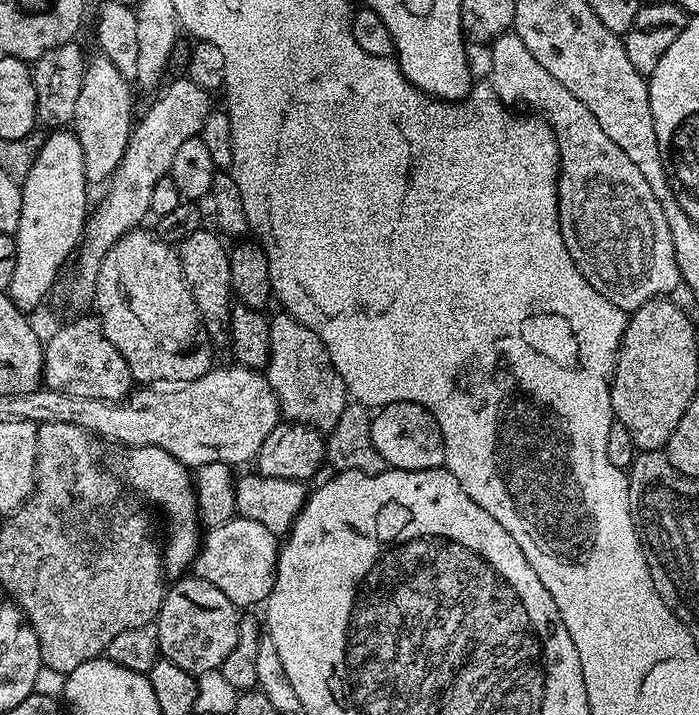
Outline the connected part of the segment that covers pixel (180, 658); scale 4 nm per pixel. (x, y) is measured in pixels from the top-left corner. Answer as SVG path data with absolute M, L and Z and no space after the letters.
M195 574L177 579L164 593L164 601L154 621L158 630L161 657L193 674L215 672L234 650L240 633L241 609L218 586Z

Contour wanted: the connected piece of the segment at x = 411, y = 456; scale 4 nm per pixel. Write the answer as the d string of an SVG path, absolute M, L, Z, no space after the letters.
M394 402L372 416L372 437L388 468L430 470L444 464L444 439L428 409L414 402Z

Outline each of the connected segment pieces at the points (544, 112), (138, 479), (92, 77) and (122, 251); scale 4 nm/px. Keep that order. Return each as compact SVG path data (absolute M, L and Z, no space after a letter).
M505 34L499 36L497 40L491 41L490 48L492 48L492 80L490 79L490 87L496 92L497 98L503 104L509 106L521 104L524 107L521 109L531 110L533 113L539 114L547 120L556 136L558 150L560 151L560 185L558 188L560 229L562 230L562 238L566 242L566 250L570 250L570 258L574 258L574 266L578 266L578 270L584 275L586 282L590 282L590 286L594 286L594 290L598 290L598 294L602 294L602 298L610 298L610 302L614 302L614 306L618 306L623 312L629 314L641 308L646 302L667 297L672 294L676 287L679 289L682 281L678 270L678 262L674 258L674 242L670 234L670 226L666 226L666 214L662 210L658 198L654 198L654 190L650 190L650 182L646 182L642 170L638 170L638 166L634 166L634 162L630 162L630 158L626 158L626 154L622 154L622 150L618 150L614 138L610 138L603 132L602 126L598 126L594 114L590 114L590 110L586 110L586 106L582 106L582 102L578 102L578 98L574 98L574 94L570 94L570 90L566 90L566 86L562 86L562 82L558 82L558 78L554 78L554 74L550 74L550 70L546 70L546 66L542 66L542 62L538 62L538 58L534 58L534 54L530 54L530 50L526 50L522 38L518 38L514 34Z
M142 446L128 448L125 453L119 475L133 493L136 491L141 496L141 501L149 500L164 511L168 519L168 545L165 543L162 548L164 571L172 578L183 577L193 567L202 543L202 525L198 519L193 473L188 466L178 462L178 458L166 454L161 448Z
M102 54L89 55L84 65L82 90L78 94L78 103L74 105L74 118L70 128L82 146L84 177L93 185L103 185L113 176L117 166L126 154L128 139L132 133L132 92L128 89L129 77L122 75L118 66Z
M141 226L131 229L102 258L102 266L98 270L96 283L95 307L106 338L114 342L118 354L126 358L126 366L130 366L130 374L137 385L167 384L181 386L194 382L214 368L212 351L214 345L208 339L208 331L198 314L198 306L194 306L194 298L186 286L186 278L182 274L182 266L177 249L171 244L160 241L155 231Z

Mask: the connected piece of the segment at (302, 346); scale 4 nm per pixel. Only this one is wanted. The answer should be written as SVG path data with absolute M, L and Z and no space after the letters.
M280 310L277 313L268 321L270 362L266 377L280 404L280 415L285 421L304 424L321 434L332 432L334 426L338 426L338 418L342 418L342 410L350 402L346 386L338 370L334 370L334 362L330 362L322 338L287 312Z

